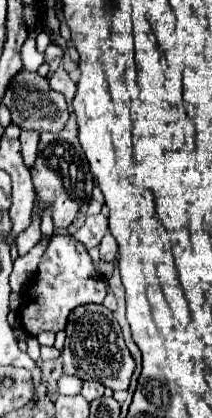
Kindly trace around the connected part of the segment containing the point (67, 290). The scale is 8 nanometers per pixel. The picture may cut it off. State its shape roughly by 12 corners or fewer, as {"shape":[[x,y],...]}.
{"shape":[[54,235],[18,317],[30,335],[64,331],[70,311],[102,303],[86,247]]}

